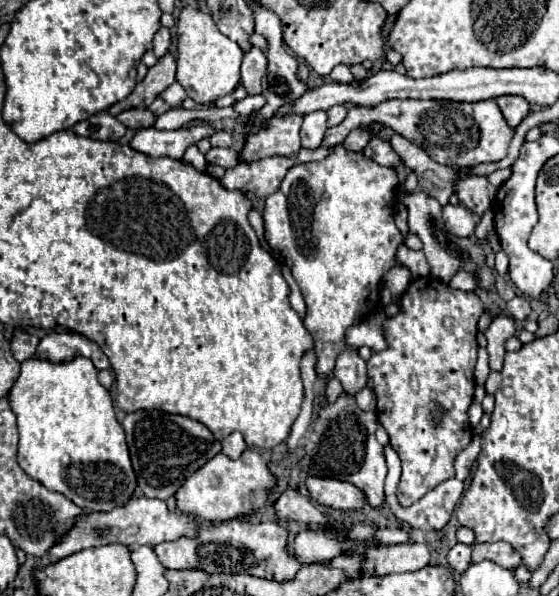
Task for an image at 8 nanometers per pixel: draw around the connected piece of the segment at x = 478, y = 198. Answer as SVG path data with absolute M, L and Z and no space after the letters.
M469 175L469 177L457 179L455 193L457 193L459 201L461 201L469 211L473 211L475 215L483 217L483 213L491 209L491 203L493 203L493 199L495 199L497 189L487 181L487 177Z

